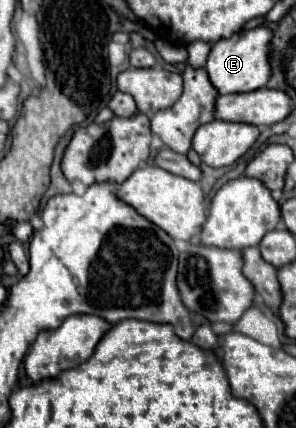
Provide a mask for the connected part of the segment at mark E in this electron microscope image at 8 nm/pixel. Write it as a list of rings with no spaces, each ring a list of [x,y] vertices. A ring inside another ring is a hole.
[[[257,26],[251,30],[241,30],[233,38],[219,40],[211,46],[211,54],[207,58],[205,70],[213,86],[219,90],[219,94],[251,92],[267,84],[267,80],[271,78],[271,64],[269,64],[269,54],[273,50],[271,40],[273,40],[273,30],[265,26]]]

